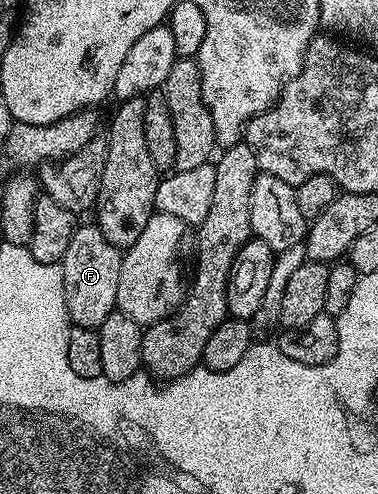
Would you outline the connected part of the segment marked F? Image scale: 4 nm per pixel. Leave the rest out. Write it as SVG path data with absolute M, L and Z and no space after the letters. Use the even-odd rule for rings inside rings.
M81 223L77 227L62 261L68 318L75 327L98 330L109 314L116 311L121 259L121 249L114 247L95 223Z

